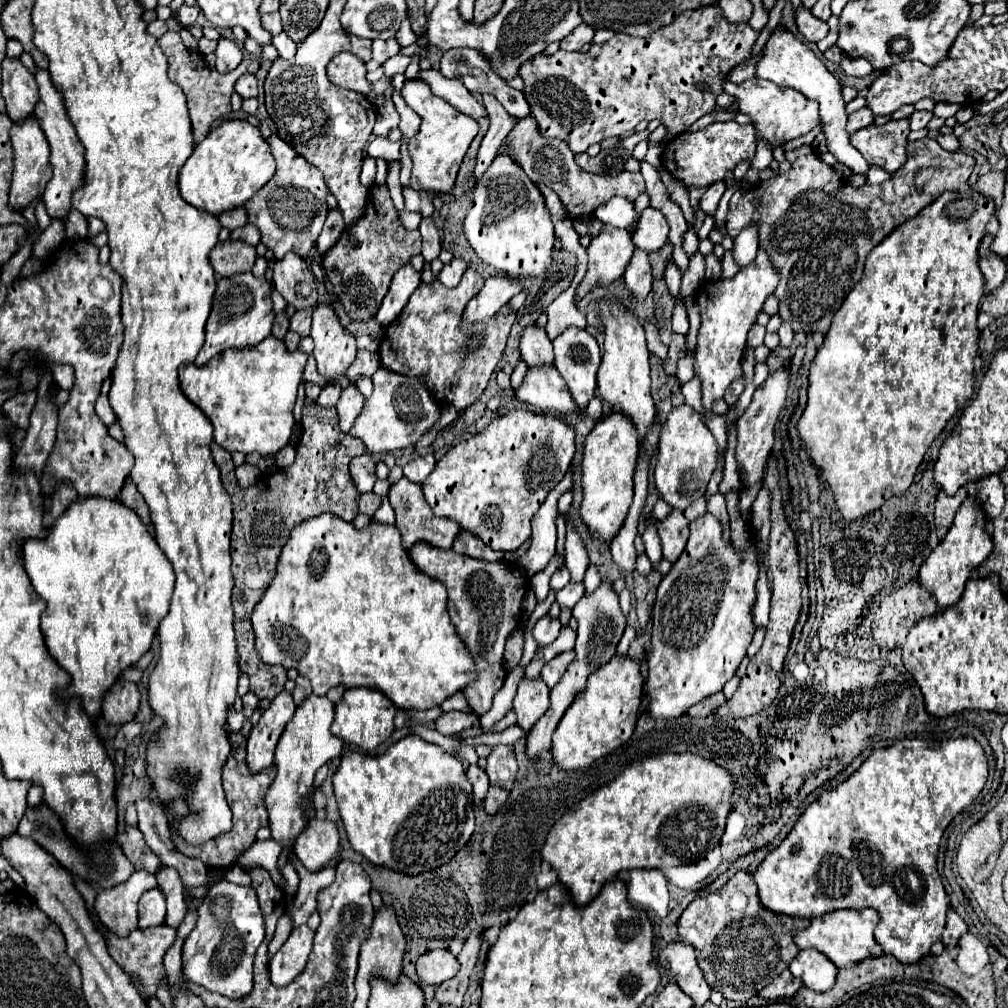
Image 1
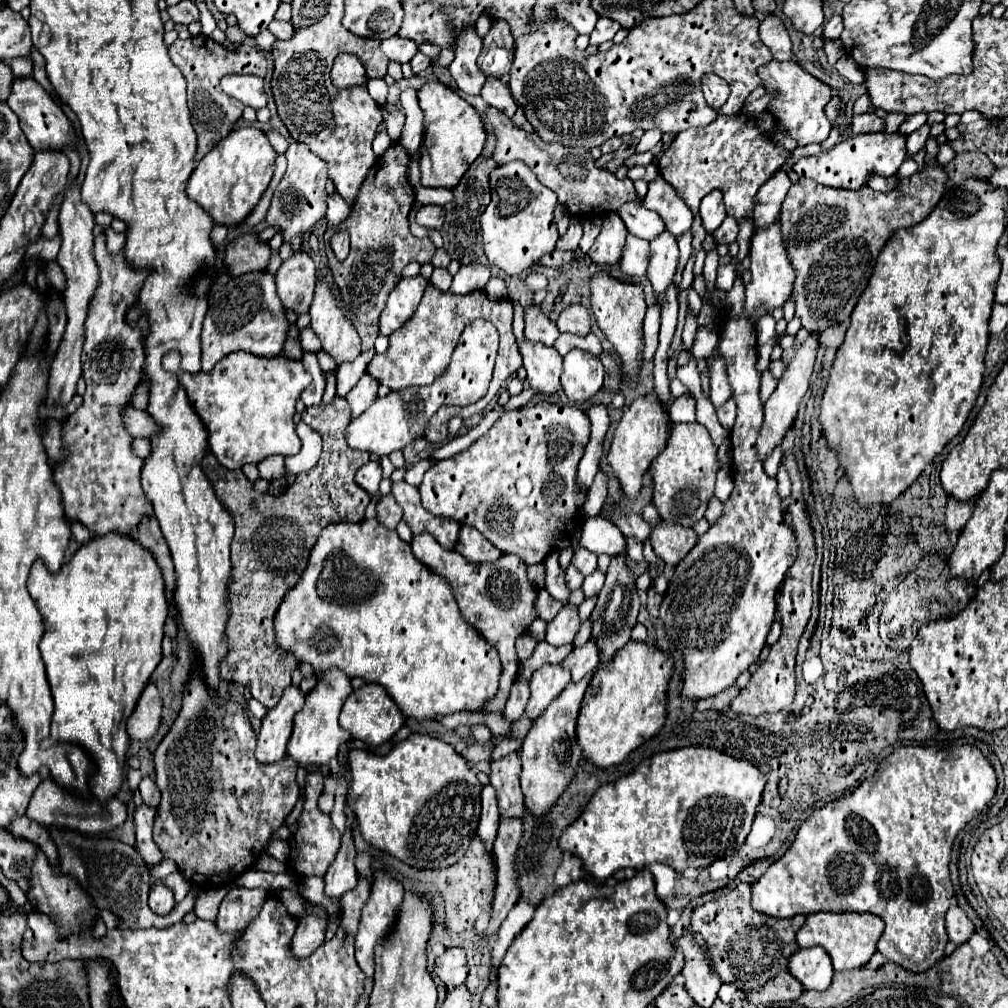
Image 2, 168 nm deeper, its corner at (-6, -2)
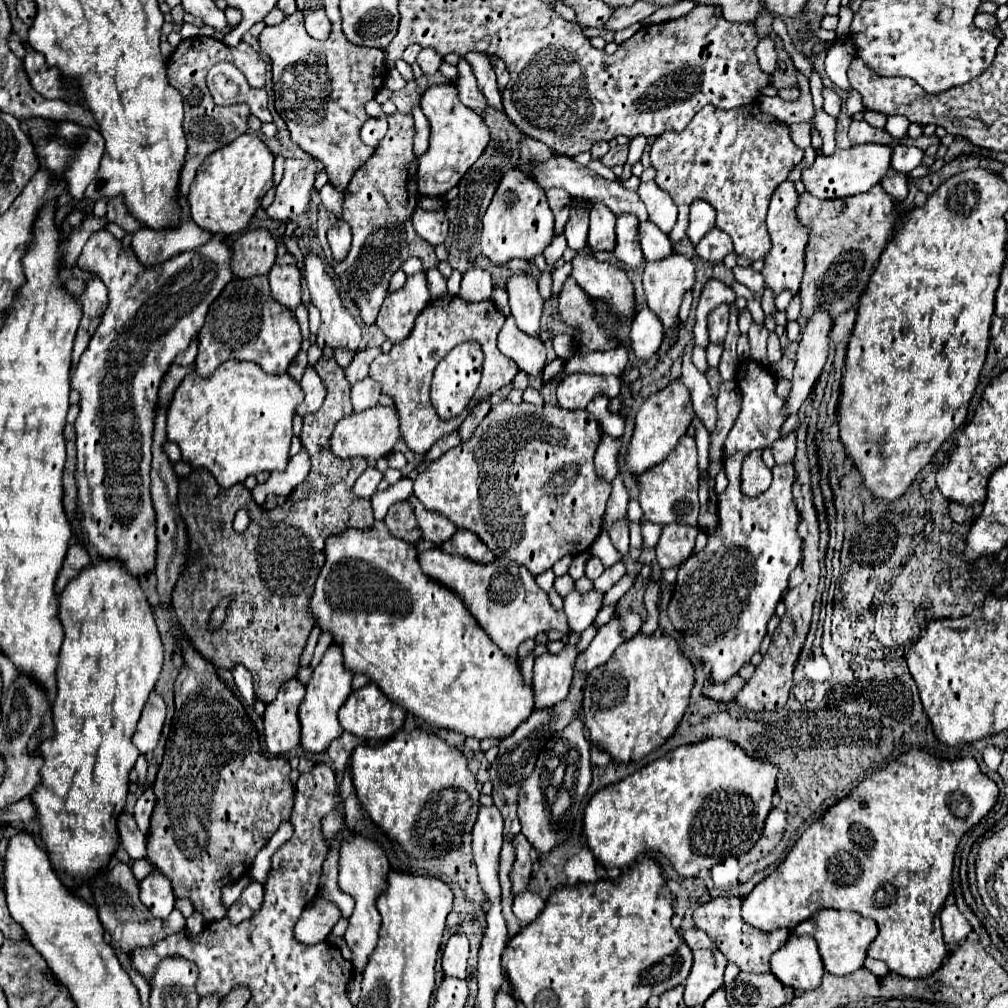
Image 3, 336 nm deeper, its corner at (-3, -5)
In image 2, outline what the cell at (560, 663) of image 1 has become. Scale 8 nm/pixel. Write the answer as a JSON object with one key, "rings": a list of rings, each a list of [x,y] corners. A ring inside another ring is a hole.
{"rings":[[[590,639],[584,647],[576,647],[572,653],[566,655],[566,659],[560,663],[572,673],[572,681],[580,681],[586,673],[590,673],[598,663],[598,647],[594,645],[594,639]]]}

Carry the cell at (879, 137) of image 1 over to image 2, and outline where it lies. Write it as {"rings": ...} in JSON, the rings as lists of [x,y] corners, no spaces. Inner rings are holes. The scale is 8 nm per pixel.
{"rings":[[[880,131],[880,133],[864,133],[864,135],[848,137],[830,151],[824,151],[816,157],[800,159],[800,161],[796,161],[794,171],[800,177],[810,177],[828,187],[858,189],[866,183],[866,179],[872,171],[882,173],[886,177],[896,175],[896,171],[900,169],[904,159],[906,159],[906,135]]]}

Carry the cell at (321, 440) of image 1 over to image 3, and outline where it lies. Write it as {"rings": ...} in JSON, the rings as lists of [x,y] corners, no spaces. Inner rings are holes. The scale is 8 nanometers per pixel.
{"rings":[[[319,358],[319,362],[315,362],[313,368],[323,380],[323,384],[327,386],[327,396],[325,396],[323,406],[315,414],[307,414],[303,418],[301,442],[307,448],[313,466],[311,466],[307,480],[289,494],[283,506],[277,506],[265,512],[259,504],[255,504],[255,500],[251,498],[249,490],[243,484],[223,490],[215,482],[215,478],[207,474],[207,470],[193,470],[191,476],[181,480],[179,484],[179,512],[185,522],[191,558],[179,578],[173,610],[183,630],[189,634],[195,650],[199,650],[205,658],[213,660],[213,664],[225,670],[231,670],[235,664],[245,664],[249,668],[249,672],[253,674],[255,694],[265,704],[275,700],[283,682],[297,676],[303,648],[315,626],[315,620],[309,612],[309,600],[313,596],[317,576],[325,564],[325,540],[349,528],[369,530],[375,522],[373,512],[371,512],[371,502],[353,494],[353,484],[365,472],[367,460],[365,458],[347,458],[347,460],[335,458],[329,446],[331,430],[335,428],[335,424],[343,416],[349,416],[353,412],[351,400],[349,400],[351,384],[345,378],[343,368],[335,362],[335,358]],[[241,508],[249,510],[251,522],[245,528],[245,532],[239,534],[233,530],[233,518],[237,510]],[[225,596],[233,596],[227,620],[217,632],[209,632],[207,628],[209,614]]]}

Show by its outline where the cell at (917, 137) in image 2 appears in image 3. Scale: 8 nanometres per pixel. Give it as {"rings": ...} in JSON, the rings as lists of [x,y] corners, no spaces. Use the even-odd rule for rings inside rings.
{"rings":[[[895,146],[891,156],[891,168],[895,168],[901,174],[909,174],[913,168],[921,164],[921,158],[923,158],[923,152],[919,148]]]}

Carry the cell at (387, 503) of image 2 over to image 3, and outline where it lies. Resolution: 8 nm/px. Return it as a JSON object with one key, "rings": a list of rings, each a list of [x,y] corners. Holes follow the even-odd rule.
{"rings":[[[395,502],[385,516],[385,524],[395,538],[401,538],[409,544],[417,544],[421,540],[421,532],[417,528],[413,506],[407,502]]]}

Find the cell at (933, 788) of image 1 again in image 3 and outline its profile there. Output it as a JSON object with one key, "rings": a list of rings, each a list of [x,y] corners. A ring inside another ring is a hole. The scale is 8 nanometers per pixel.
{"rings":[[[918,749],[910,750],[871,774],[869,780],[863,780],[849,798],[837,802],[835,808],[809,826],[779,868],[743,898],[741,916],[761,932],[773,932],[777,928],[793,930],[823,908],[853,910],[873,918],[879,926],[879,938],[869,944],[869,958],[887,962],[889,970],[899,976],[927,978],[939,970],[947,954],[939,912],[951,890],[957,844],[971,826],[989,814],[997,802],[997,794],[997,784],[979,770],[973,756],[951,762],[937,760]]]}

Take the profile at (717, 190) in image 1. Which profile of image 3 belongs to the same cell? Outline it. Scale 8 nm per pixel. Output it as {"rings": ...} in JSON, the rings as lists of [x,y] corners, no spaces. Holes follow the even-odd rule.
{"rings":[[[695,200],[691,204],[689,212],[689,226],[687,226],[687,238],[691,244],[697,244],[709,230],[715,228],[715,210],[707,202]]]}

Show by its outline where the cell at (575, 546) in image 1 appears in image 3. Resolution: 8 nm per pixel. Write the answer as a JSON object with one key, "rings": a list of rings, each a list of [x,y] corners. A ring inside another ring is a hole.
{"rings":[[[593,556],[593,558],[587,562],[585,576],[587,576],[587,578],[591,578],[591,580],[595,580],[595,578],[599,578],[599,576],[603,574],[603,570],[605,570],[605,566],[601,564],[601,560],[599,560],[597,556]]]}

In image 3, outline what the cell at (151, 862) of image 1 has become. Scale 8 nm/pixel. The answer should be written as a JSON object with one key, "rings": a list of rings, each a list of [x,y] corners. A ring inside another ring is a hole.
{"rings":[[[149,786],[137,800],[135,804],[135,820],[137,820],[137,826],[147,832],[149,830],[149,820],[151,820],[151,812],[153,812],[153,806],[155,806],[155,794],[153,794],[153,788]]]}

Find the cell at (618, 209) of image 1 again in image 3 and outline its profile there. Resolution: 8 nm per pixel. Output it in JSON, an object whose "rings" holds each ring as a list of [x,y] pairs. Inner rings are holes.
{"rings":[[[649,220],[639,224],[639,240],[641,240],[643,258],[647,262],[657,262],[673,254],[673,244],[669,236],[663,234],[657,226],[651,226]]]}

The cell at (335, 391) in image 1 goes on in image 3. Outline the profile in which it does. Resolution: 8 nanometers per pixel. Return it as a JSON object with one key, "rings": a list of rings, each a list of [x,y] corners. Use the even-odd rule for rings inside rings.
{"rings":[[[371,346],[371,348],[365,348],[365,350],[357,352],[355,358],[353,358],[353,362],[351,362],[351,366],[345,368],[347,380],[349,380],[351,384],[363,380],[363,378],[367,376],[367,372],[369,372],[369,366],[371,366],[373,358],[375,358],[377,354],[381,354],[381,346]]]}

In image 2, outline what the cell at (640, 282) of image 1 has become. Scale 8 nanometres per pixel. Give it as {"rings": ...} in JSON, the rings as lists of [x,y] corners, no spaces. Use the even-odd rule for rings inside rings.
{"rings":[[[628,235],[626,241],[626,253],[622,255],[620,269],[624,275],[646,275],[650,263],[650,251],[648,251],[648,241],[638,239],[634,235]]]}

